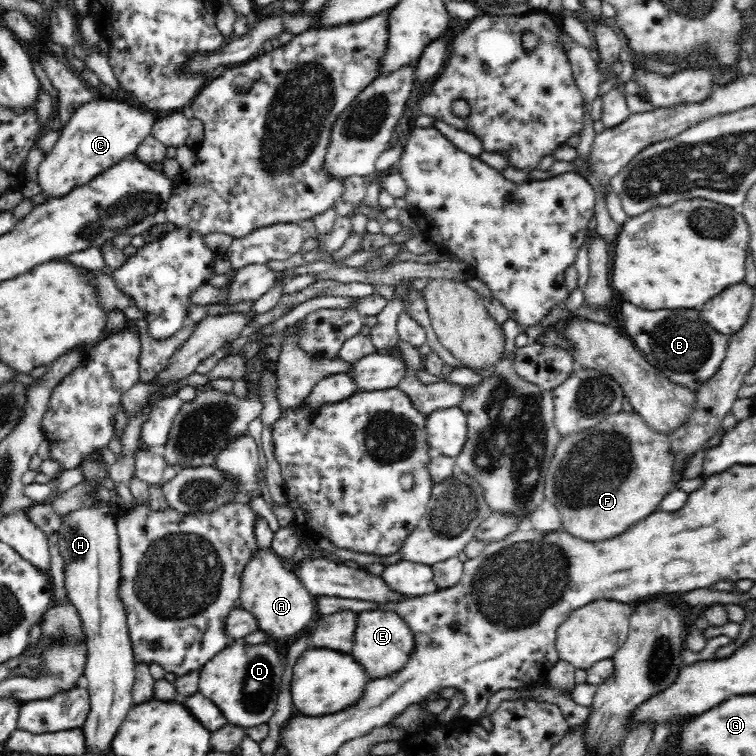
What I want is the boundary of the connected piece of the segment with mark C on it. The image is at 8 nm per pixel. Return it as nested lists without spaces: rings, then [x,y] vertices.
[[[96,97],[83,104],[76,109],[66,126],[60,128],[56,144],[38,166],[37,185],[40,186],[40,193],[50,201],[88,184],[97,174],[114,166],[120,158],[135,152],[142,140],[151,134],[152,125],[159,117],[160,115],[135,105],[132,100]]]

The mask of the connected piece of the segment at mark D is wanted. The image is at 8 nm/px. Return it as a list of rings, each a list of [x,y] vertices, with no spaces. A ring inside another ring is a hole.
[[[242,639],[232,640],[201,668],[199,691],[224,712],[227,724],[244,728],[266,724],[276,712],[282,668],[283,649],[267,642],[250,646]]]

